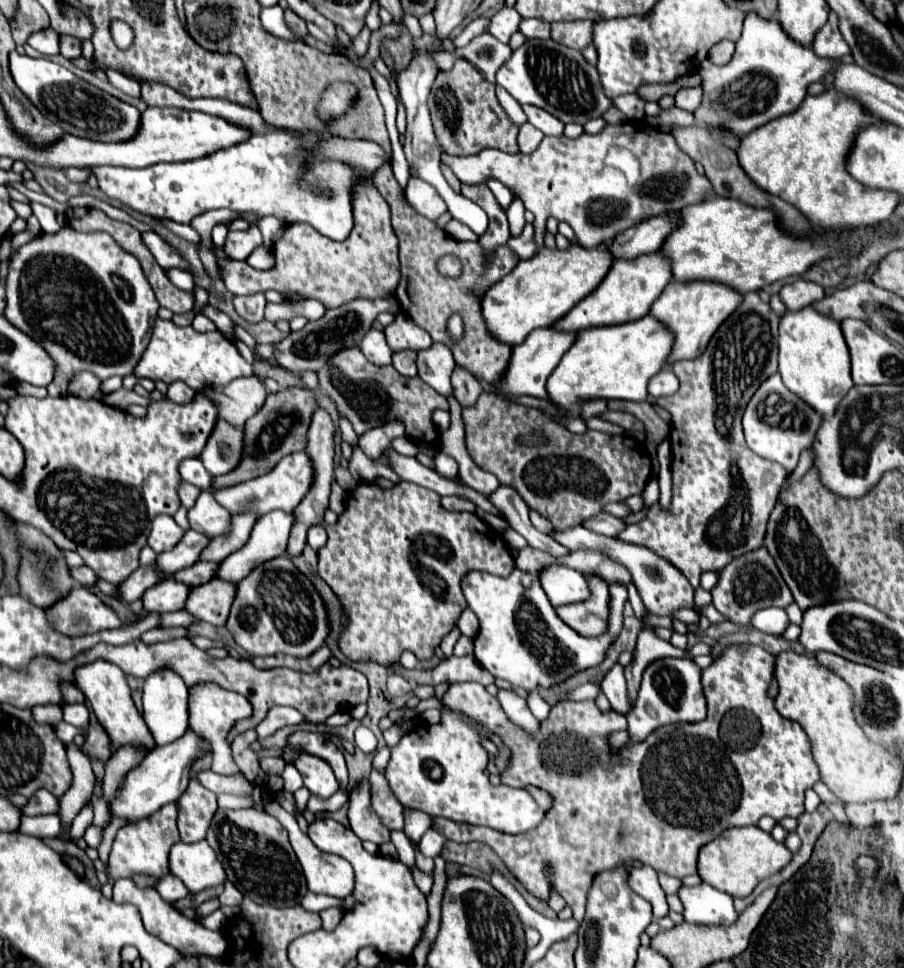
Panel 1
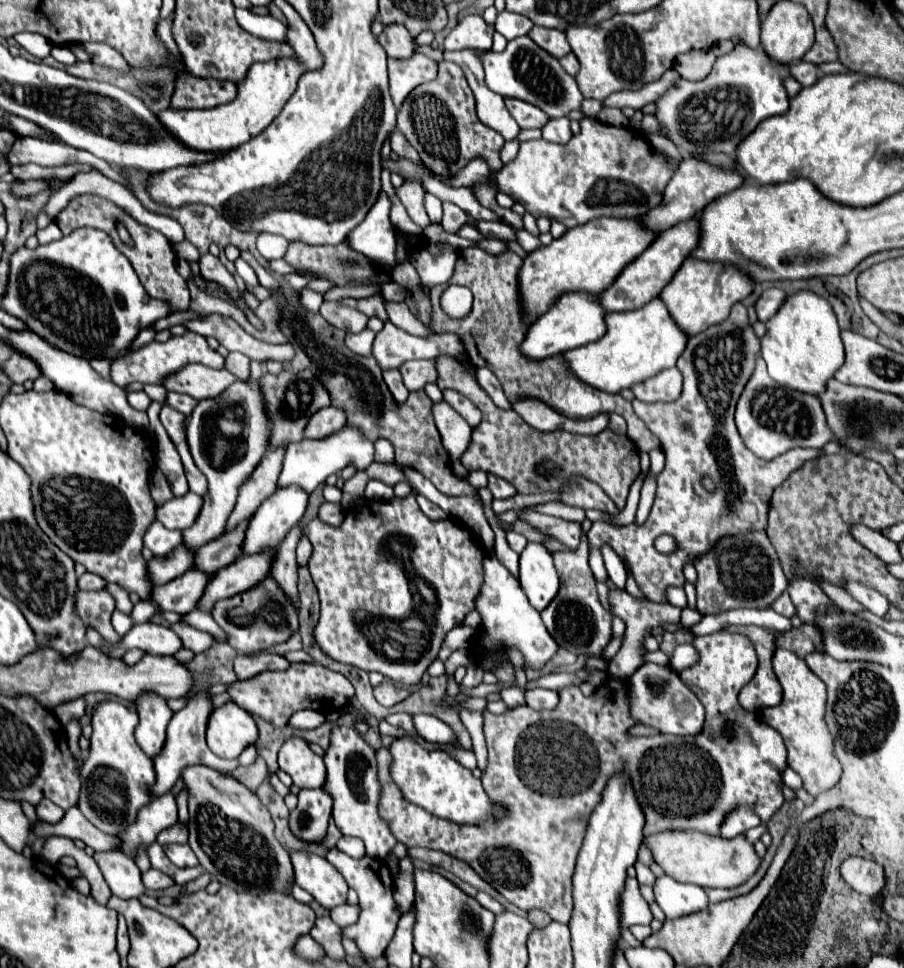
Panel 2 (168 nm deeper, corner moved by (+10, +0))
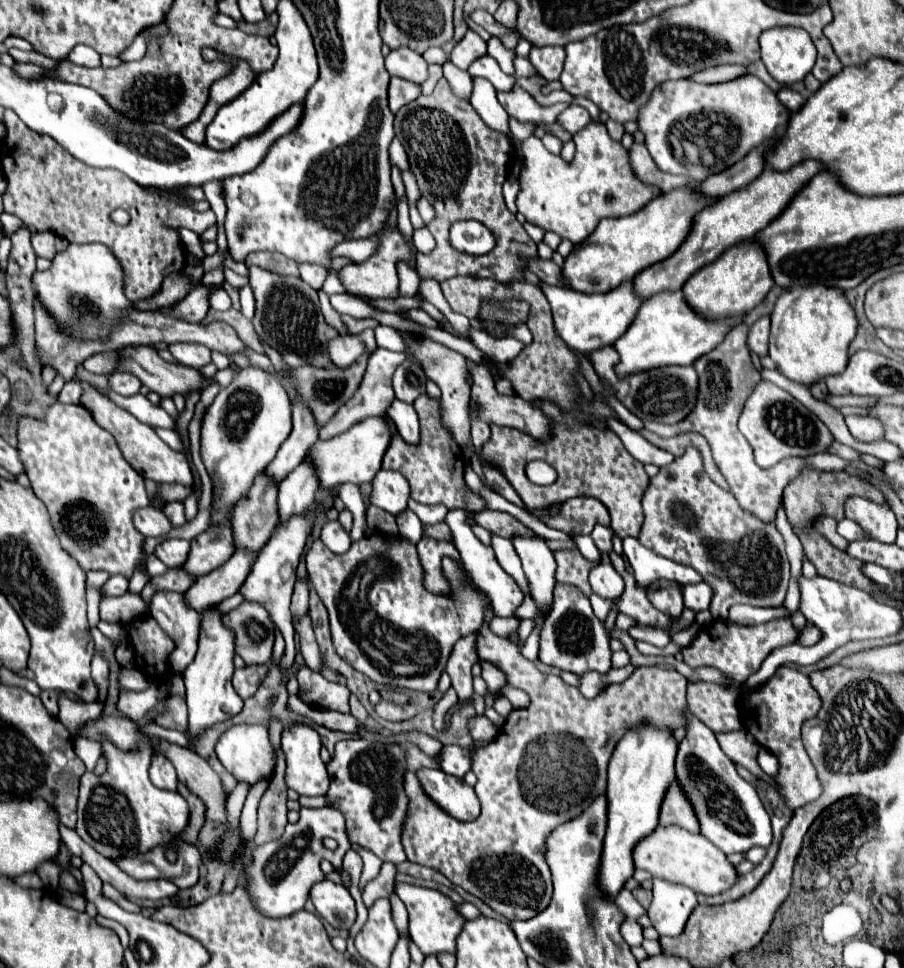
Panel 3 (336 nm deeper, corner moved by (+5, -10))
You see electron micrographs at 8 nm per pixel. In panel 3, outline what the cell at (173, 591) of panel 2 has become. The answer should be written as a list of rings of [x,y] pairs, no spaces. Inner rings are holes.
[[[237,550],[223,566],[195,580],[195,584],[185,592],[187,604],[201,612],[201,608],[209,608],[209,604],[219,604],[227,596],[233,596],[249,576],[253,562],[253,552]]]

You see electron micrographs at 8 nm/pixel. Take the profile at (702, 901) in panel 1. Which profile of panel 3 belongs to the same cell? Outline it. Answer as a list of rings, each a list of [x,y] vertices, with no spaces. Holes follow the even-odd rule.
[[[653,878],[653,902],[647,916],[659,936],[679,936],[695,906],[697,898],[691,888]]]

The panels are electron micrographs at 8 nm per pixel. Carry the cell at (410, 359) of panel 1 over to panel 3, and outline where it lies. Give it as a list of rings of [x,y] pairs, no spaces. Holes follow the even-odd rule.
[[[395,400],[387,414],[397,424],[397,430],[407,444],[419,444],[419,418],[413,404],[401,404]]]

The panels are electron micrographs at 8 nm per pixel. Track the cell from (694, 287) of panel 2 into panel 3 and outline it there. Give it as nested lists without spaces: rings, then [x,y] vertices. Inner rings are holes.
[[[743,242],[725,250],[715,262],[697,270],[685,282],[683,292],[689,306],[695,308],[701,316],[719,320],[719,318],[729,318],[737,314],[747,314],[749,310],[753,310],[757,304],[763,302],[763,298],[773,286],[775,282],[767,264],[767,254],[761,248],[761,244]]]

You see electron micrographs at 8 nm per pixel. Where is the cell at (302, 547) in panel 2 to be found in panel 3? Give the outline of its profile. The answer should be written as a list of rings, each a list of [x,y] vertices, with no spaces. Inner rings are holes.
[[[297,580],[295,592],[293,592],[293,598],[291,598],[291,616],[293,616],[293,620],[305,616],[307,602],[309,602],[309,584],[305,580]]]

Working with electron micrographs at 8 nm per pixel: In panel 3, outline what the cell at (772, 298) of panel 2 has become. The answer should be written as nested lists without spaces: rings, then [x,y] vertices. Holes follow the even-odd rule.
[[[761,318],[757,320],[751,328],[749,328],[749,334],[747,334],[747,348],[751,350],[751,354],[755,354],[757,358],[763,358],[767,356],[767,338],[769,334],[769,318]]]

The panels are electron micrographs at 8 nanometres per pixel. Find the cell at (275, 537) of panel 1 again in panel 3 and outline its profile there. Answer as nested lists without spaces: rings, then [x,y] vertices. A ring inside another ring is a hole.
[[[305,458],[279,484],[279,518],[281,518],[281,522],[285,522],[293,514],[311,512],[317,490],[319,490],[319,478],[315,474],[311,460]]]

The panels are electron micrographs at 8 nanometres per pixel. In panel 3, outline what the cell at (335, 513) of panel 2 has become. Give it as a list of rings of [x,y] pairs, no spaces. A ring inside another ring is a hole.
[[[335,520],[335,522],[327,522],[327,524],[323,526],[323,530],[321,530],[321,540],[323,540],[323,544],[325,544],[331,552],[335,552],[335,554],[343,554],[343,552],[347,552],[349,546],[351,546],[349,534],[341,528],[341,524],[339,524],[337,520]]]

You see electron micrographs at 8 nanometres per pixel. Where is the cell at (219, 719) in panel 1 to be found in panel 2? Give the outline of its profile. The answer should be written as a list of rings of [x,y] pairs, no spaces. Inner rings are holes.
[[[236,702],[214,708],[208,718],[206,742],[220,758],[238,758],[248,744],[256,742],[256,736],[258,728],[252,714]]]

